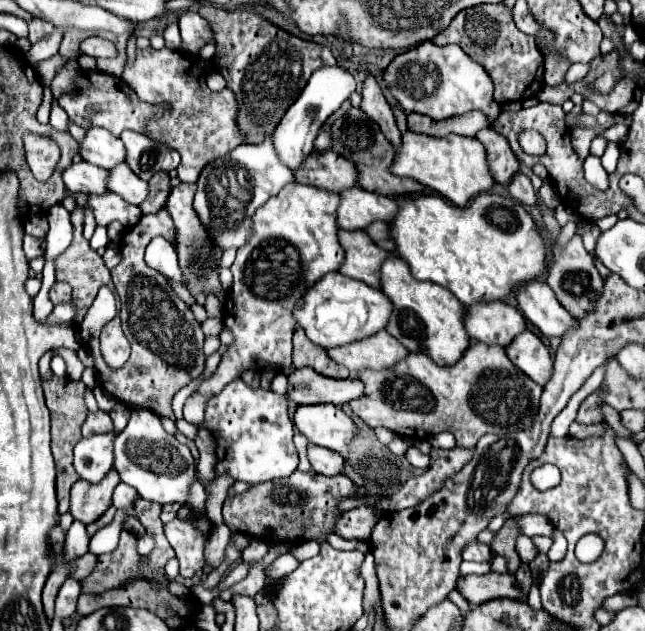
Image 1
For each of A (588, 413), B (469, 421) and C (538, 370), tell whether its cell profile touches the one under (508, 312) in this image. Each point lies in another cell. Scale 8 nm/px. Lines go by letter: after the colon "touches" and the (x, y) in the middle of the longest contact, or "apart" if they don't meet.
A: apart
B: touches (487, 343)
C: touches (514, 337)

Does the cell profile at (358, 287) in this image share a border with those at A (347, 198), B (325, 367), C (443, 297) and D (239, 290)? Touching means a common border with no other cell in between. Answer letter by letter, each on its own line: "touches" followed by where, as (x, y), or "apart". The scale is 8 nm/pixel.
A: apart
B: touches (310, 339)
C: touches (389, 301)
D: touches (305, 292)

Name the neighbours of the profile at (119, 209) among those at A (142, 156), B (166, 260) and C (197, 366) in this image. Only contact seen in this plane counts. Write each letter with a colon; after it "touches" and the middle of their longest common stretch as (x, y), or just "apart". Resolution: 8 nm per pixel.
A: apart
B: apart
C: touches (135, 223)

